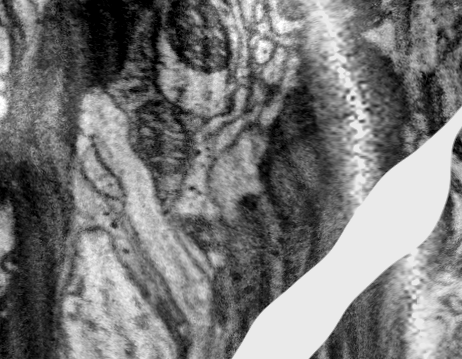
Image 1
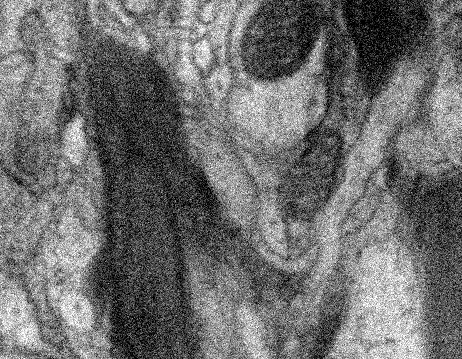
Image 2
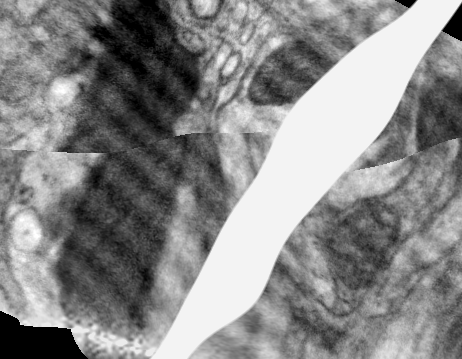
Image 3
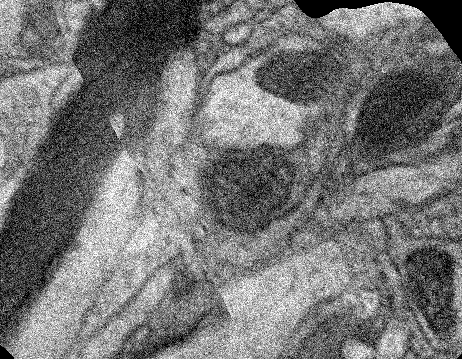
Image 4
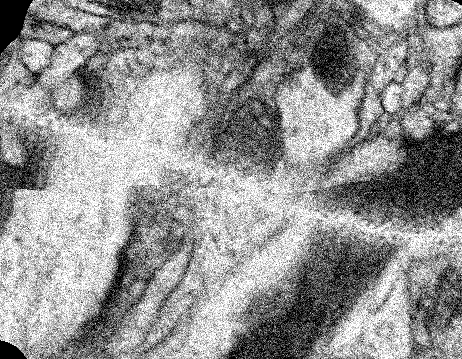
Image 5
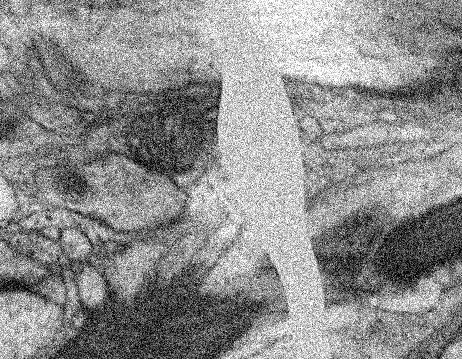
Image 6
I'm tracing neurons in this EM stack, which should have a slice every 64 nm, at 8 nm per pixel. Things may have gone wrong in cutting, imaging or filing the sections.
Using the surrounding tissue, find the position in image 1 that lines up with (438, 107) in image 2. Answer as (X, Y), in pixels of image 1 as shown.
(22, 73)

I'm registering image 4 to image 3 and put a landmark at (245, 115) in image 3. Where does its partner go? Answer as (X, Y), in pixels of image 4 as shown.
(248, 95)

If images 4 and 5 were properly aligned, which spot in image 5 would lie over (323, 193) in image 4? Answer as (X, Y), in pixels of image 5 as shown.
(235, 68)

